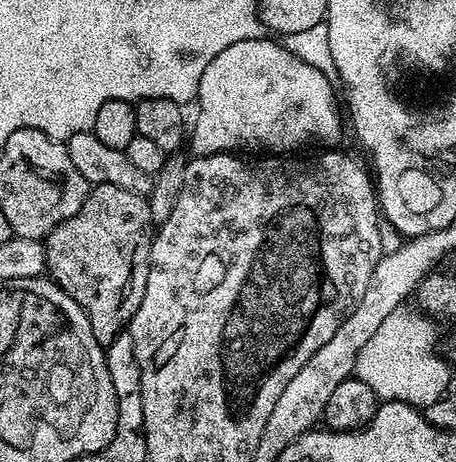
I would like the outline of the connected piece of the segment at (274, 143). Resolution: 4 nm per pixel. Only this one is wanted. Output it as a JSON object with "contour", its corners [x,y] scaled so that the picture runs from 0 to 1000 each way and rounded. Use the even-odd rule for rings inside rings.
{"contour":[[[566,84],[507,93],[445,154],[436,197],[428,212],[432,264],[419,271],[419,314],[430,338],[465,331],[520,331],[522,327],[579,327],[590,335],[625,335],[651,327],[658,314],[739,318],[748,305],[752,245],[739,238],[743,210],[730,203],[732,177],[721,175],[682,136],[664,136],[623,95]]]}

